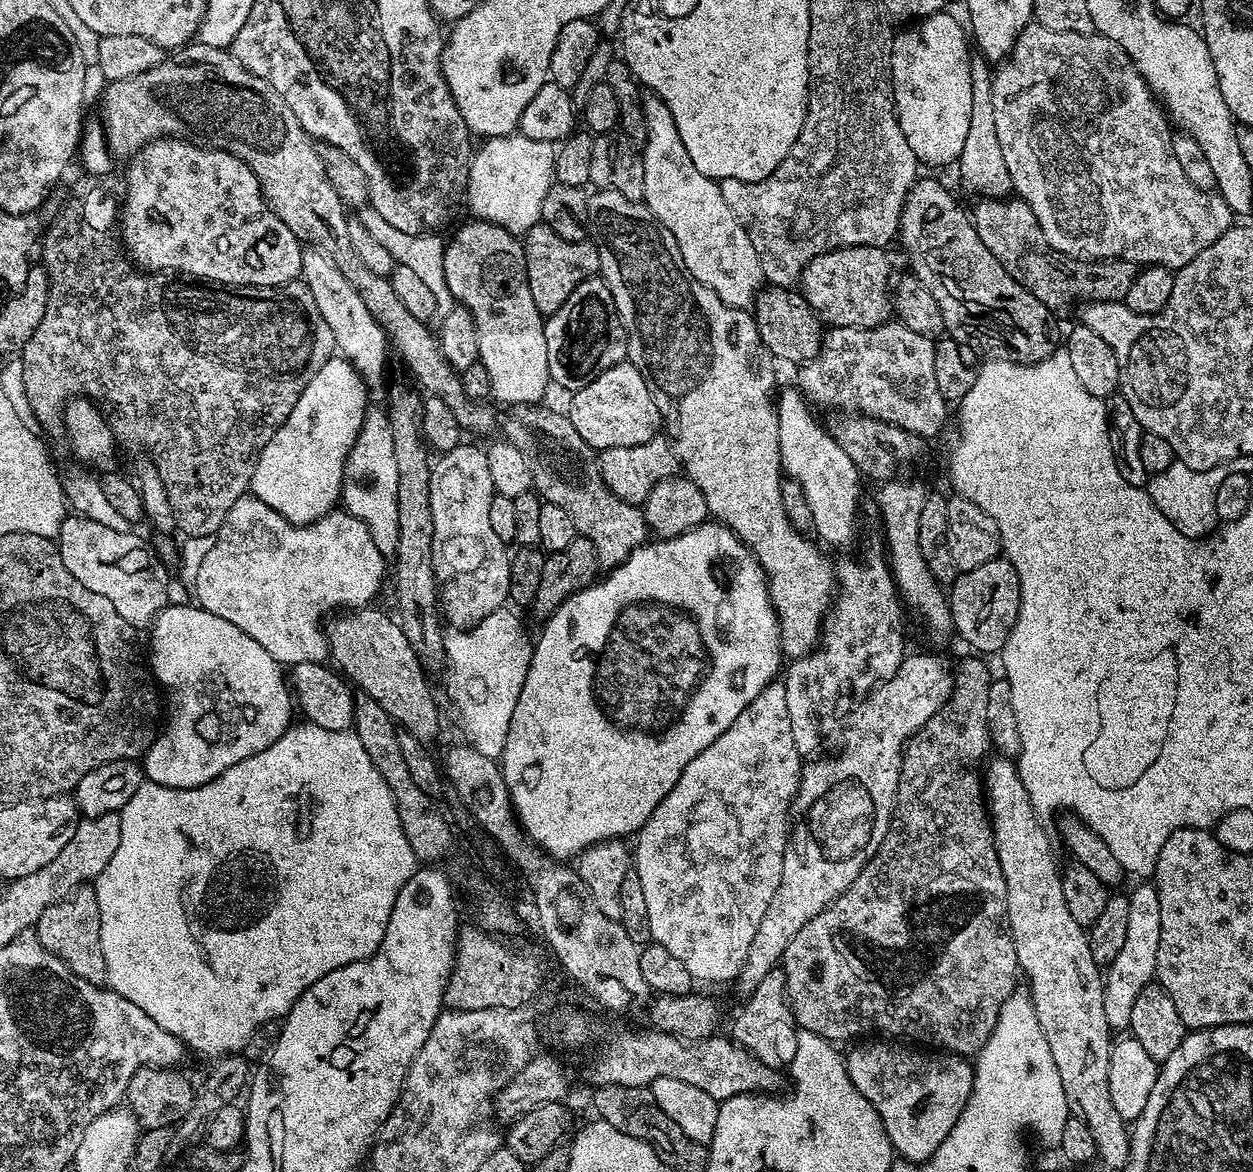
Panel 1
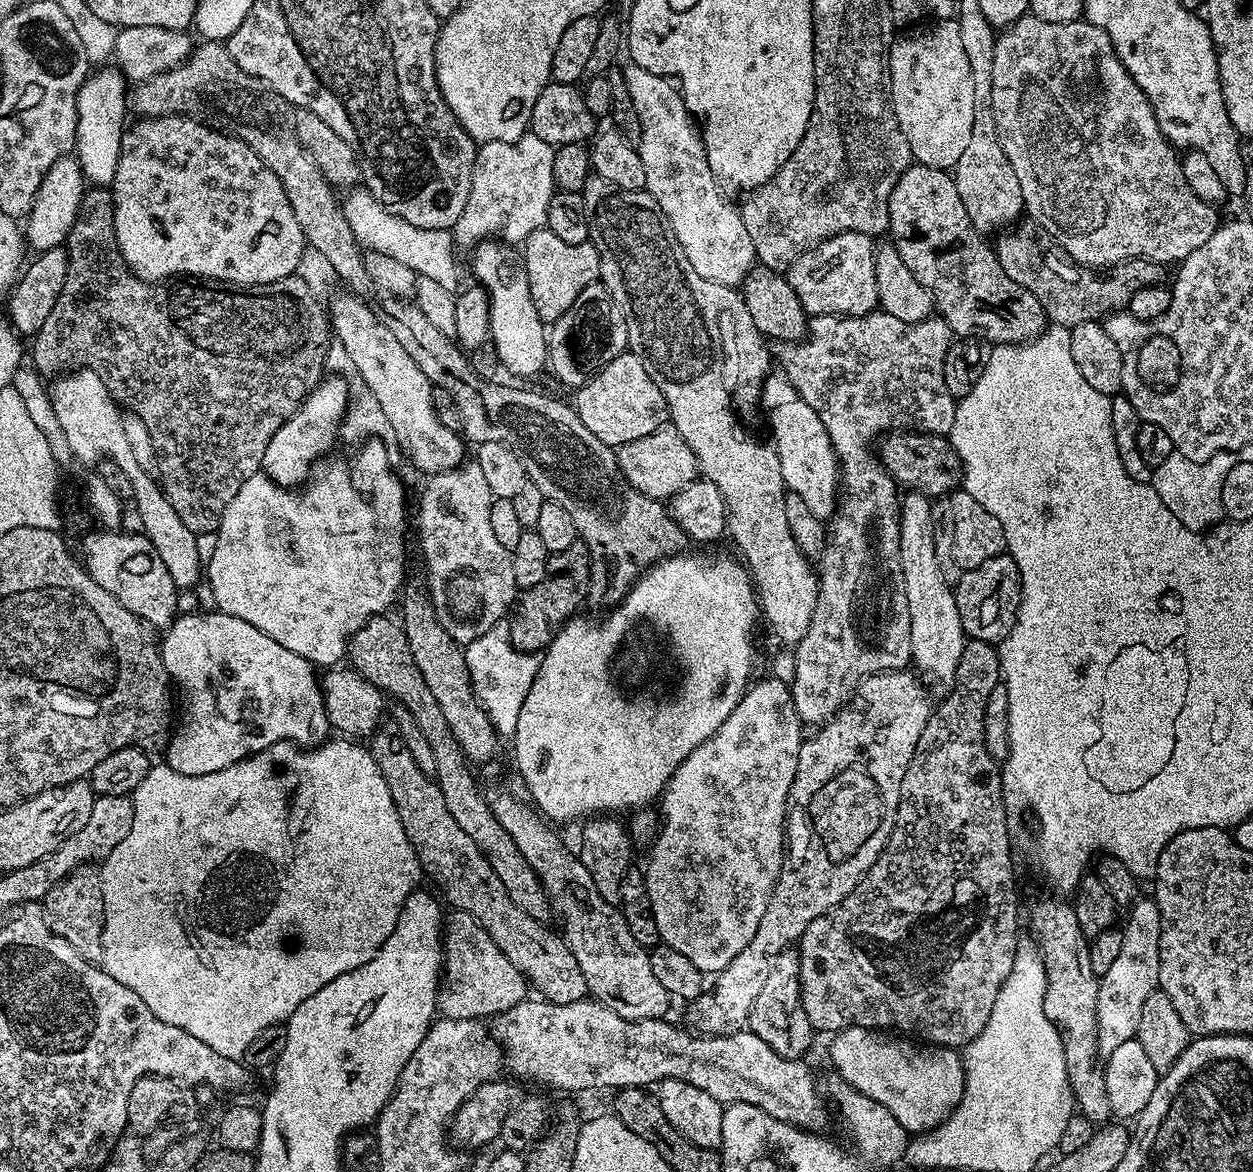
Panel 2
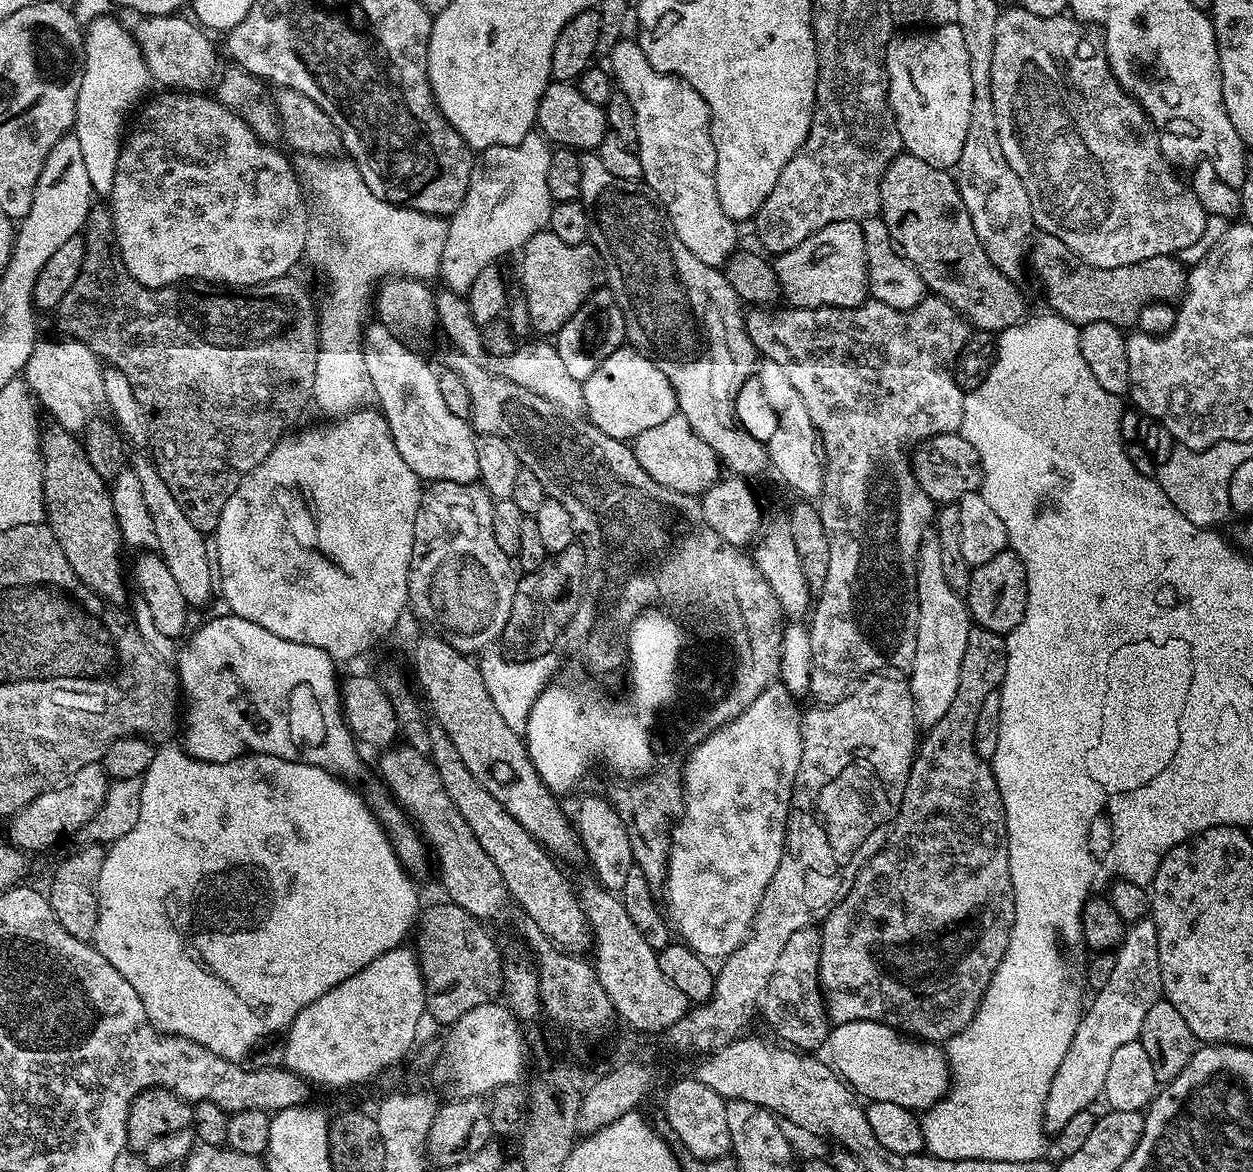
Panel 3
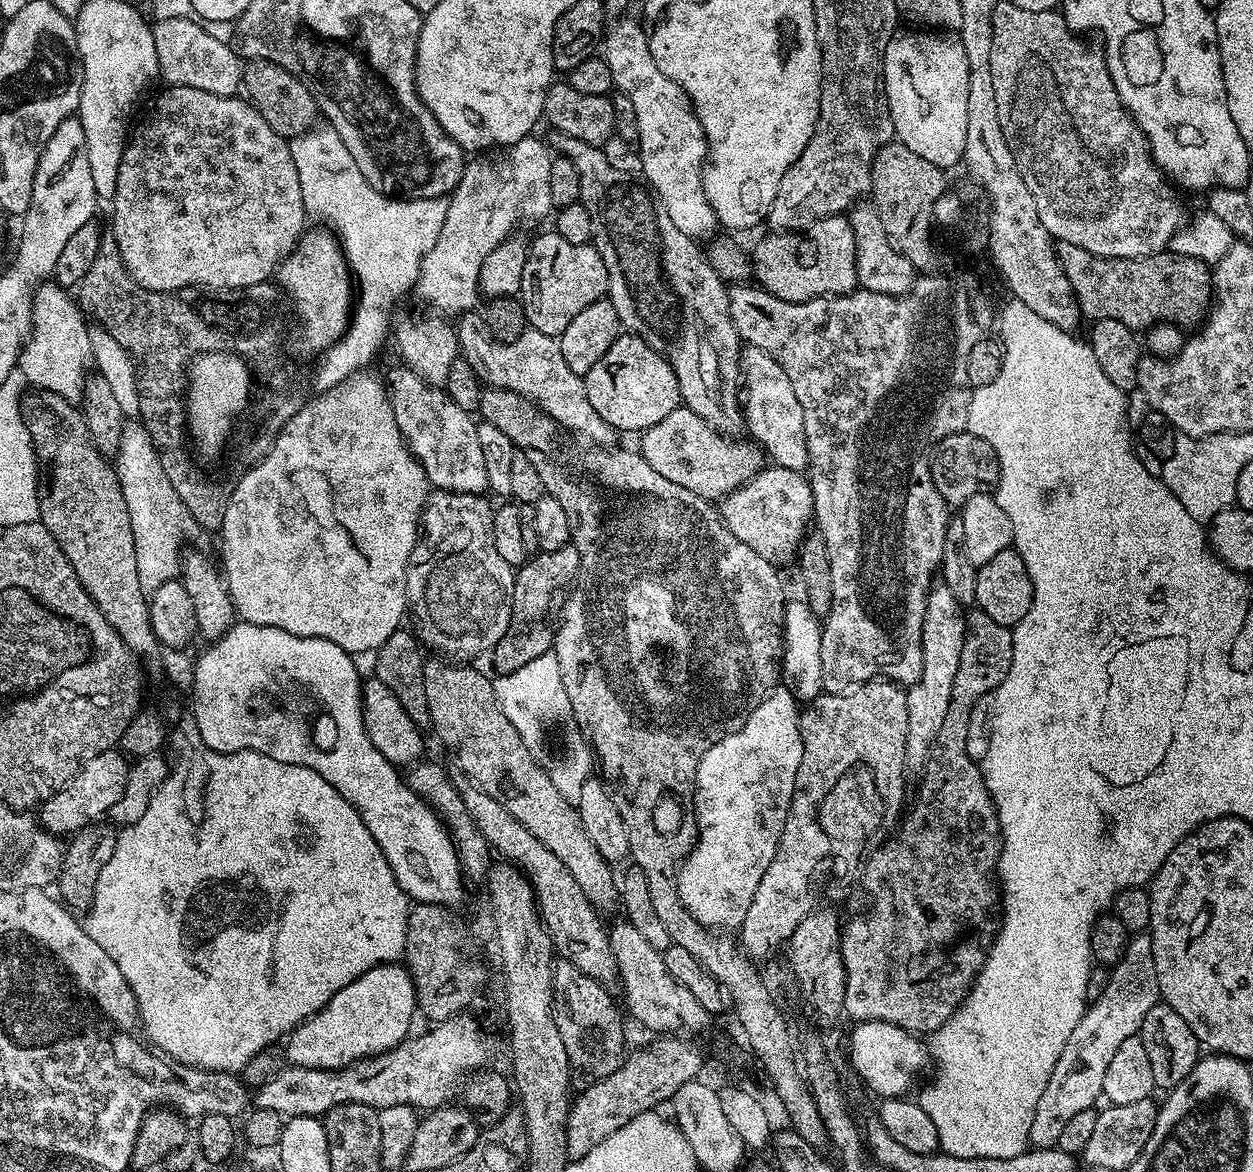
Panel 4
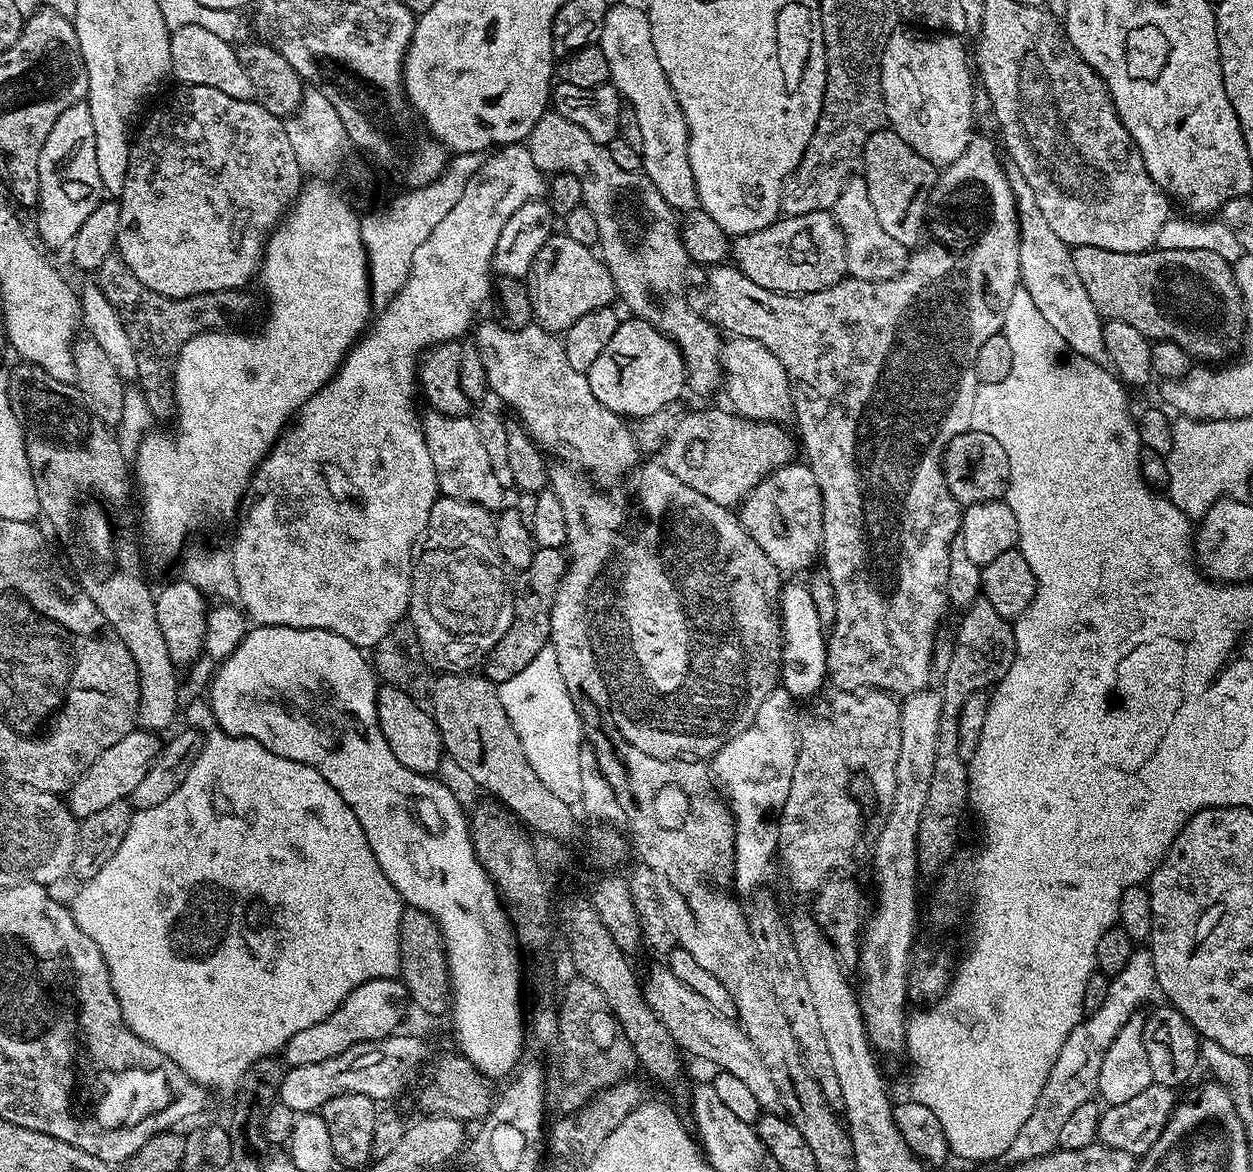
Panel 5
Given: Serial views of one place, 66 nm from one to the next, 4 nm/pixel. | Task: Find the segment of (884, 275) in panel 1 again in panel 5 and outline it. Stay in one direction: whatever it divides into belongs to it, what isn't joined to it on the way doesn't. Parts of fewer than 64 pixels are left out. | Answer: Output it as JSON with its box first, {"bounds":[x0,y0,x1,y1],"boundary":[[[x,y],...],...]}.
{"bounds":[730,211,848,296],"boundary":[[[831,211],[784,216],[762,230],[735,237],[730,244],[730,260],[750,282],[791,296],[826,290],[848,276],[846,242]]]}

